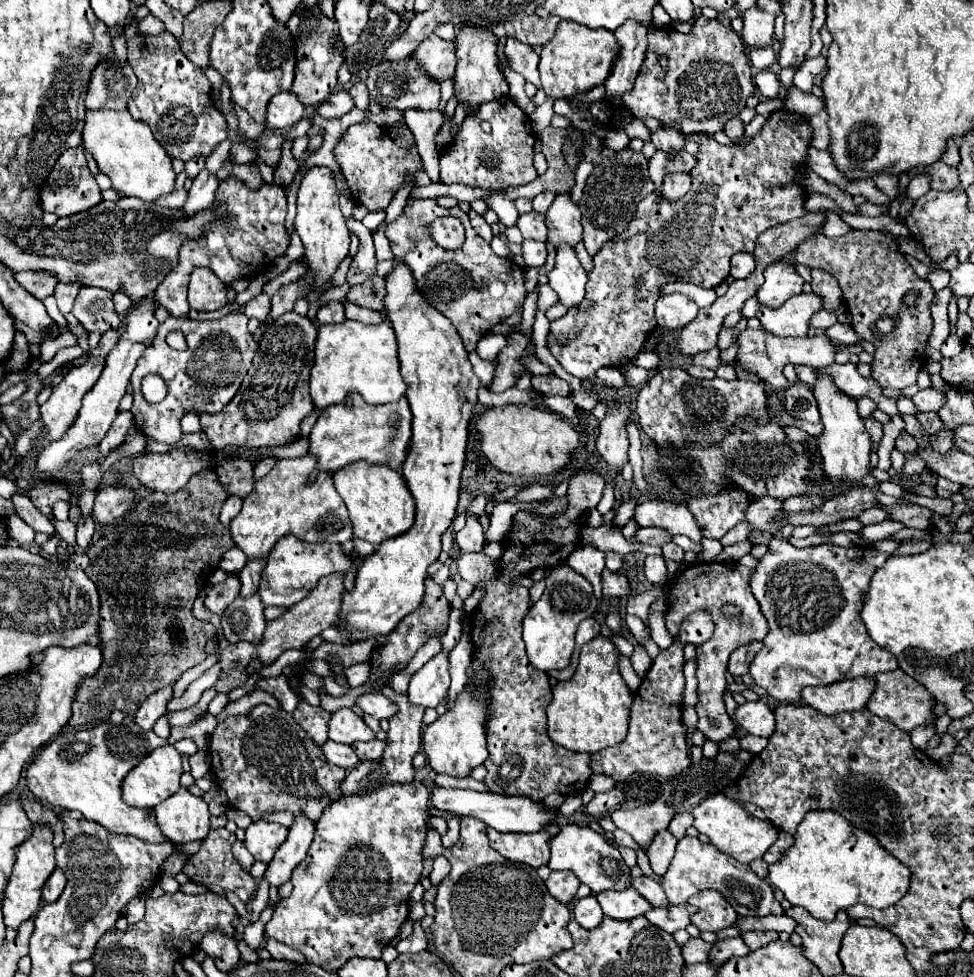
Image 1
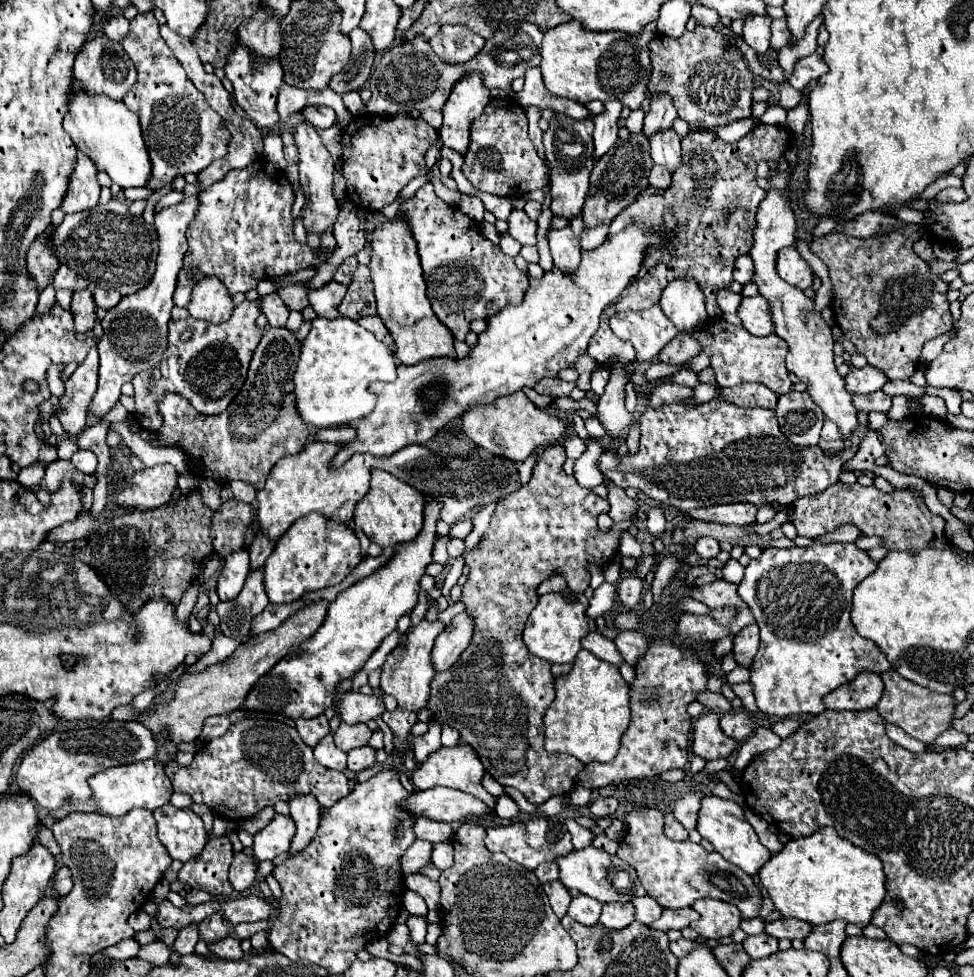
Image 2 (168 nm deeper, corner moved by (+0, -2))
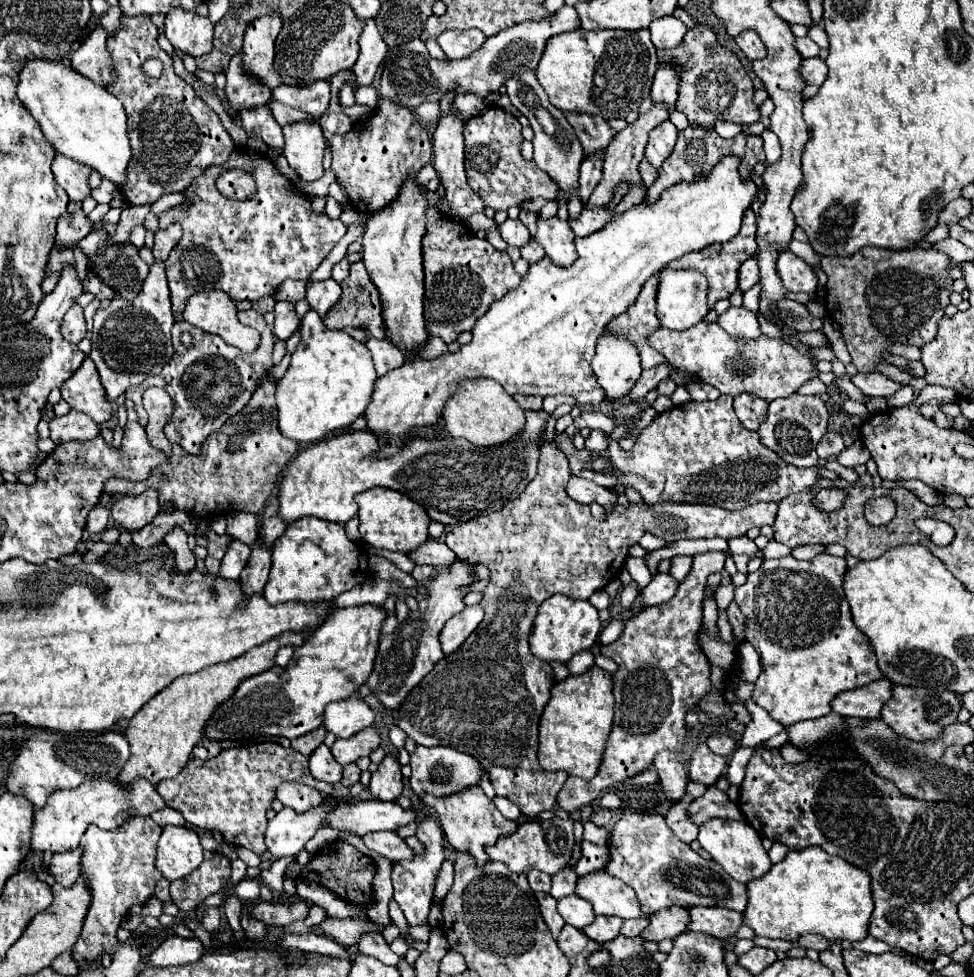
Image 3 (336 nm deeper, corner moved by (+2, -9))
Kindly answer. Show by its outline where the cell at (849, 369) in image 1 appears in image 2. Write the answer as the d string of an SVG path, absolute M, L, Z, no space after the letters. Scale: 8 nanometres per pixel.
M871 365L863 369L851 369L845 379L847 379L847 391L853 395L871 395L887 383L887 377L881 371L873 369Z

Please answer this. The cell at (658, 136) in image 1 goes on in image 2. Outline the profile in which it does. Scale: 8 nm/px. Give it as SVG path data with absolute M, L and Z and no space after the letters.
M667 95L651 97L651 111L645 115L643 135L653 137L653 133L671 129L675 119L677 119L677 109L673 107L673 103Z

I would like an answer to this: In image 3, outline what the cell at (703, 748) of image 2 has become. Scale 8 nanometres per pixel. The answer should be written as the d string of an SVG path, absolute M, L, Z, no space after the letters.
M705 742L697 744L697 748L691 754L689 762L689 778L693 782L701 782L703 786L717 784L719 776L727 768L727 758L713 754Z

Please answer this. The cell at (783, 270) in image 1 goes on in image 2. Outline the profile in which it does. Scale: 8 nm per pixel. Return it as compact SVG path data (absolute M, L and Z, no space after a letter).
M795 247L781 249L781 253L777 255L777 273L783 281L799 287L801 291L811 287L811 283L813 283L813 271L801 259L801 255L797 253Z

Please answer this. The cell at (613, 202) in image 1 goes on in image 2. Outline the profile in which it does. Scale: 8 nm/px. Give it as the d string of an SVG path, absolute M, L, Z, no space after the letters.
M643 133L629 135L627 141L619 139L593 167L587 201L583 205L585 229L601 223L611 223L627 205L631 205L637 199L637 195L649 187L651 167L653 167L653 159L649 155L649 141Z

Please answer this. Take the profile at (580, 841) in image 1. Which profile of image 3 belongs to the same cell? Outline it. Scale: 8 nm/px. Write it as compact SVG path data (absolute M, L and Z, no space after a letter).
M605 870L581 876L577 880L577 894L593 904L595 914L619 916L623 920L643 916L633 888L609 876Z

